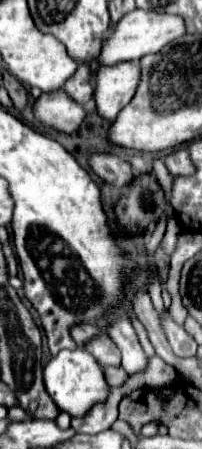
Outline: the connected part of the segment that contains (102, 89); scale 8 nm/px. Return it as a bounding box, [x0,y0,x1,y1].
[94,61,140,121]

